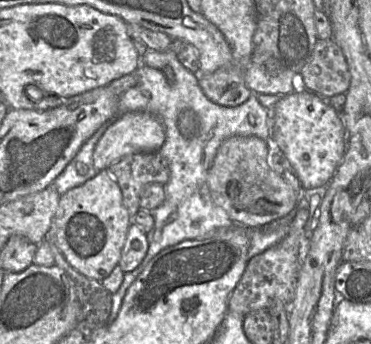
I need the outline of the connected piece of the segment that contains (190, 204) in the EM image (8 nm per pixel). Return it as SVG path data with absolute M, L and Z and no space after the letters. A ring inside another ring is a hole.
M171 48L165 52L147 49L135 73L138 82L119 95L118 109L121 113L148 113L161 121L166 139L159 152L168 161L170 177L164 185L166 197L163 204L151 211L154 227L146 234L148 251L136 269L124 274L120 288L112 295L108 323L116 319L130 285L159 252L186 240L206 239L218 229L235 224L222 208L214 204L208 185L208 172L222 142L232 136L256 136L264 141L269 138L268 109L259 103L257 94L252 93L247 101L236 107L213 103L203 93L197 74L188 71ZM166 67L171 67L174 72L173 85L166 80L163 72ZM185 108L191 108L201 121L200 132L192 139L185 139L177 126L178 114Z

